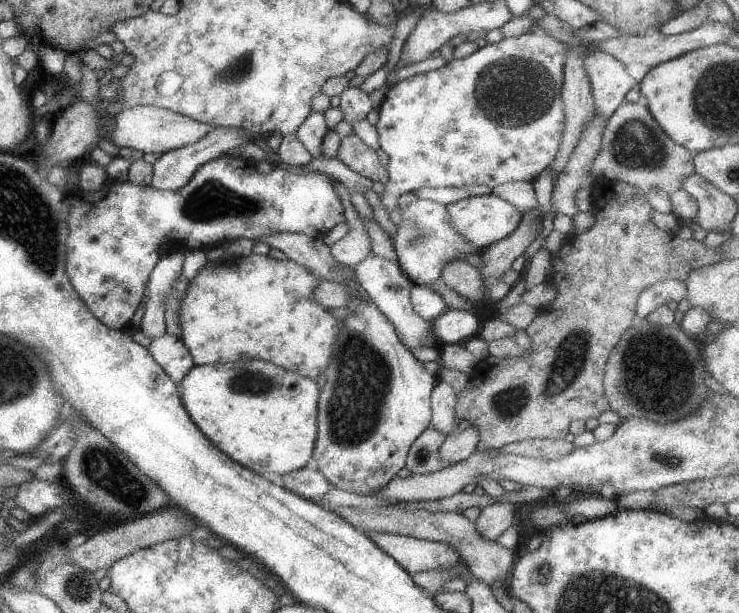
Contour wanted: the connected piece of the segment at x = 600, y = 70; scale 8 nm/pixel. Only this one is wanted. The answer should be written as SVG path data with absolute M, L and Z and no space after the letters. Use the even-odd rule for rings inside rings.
M594 51L592 54L586 55L584 68L586 68L586 74L588 74L592 86L595 114L607 121L615 110L625 102L624 97L635 84L634 77L628 73L623 62L602 51Z

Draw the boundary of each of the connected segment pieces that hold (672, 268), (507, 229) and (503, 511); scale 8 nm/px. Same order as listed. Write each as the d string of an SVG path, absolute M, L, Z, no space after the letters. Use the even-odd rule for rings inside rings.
M598 176L595 178L595 183L591 188L591 210L595 214L596 222L592 228L588 228L586 232L578 234L578 236L568 238L565 243L560 247L560 250L553 254L552 257L552 276L549 276L551 284L556 288L556 298L552 304L548 304L544 310L538 311L536 318L530 323L530 326L525 330L526 334L530 336L532 340L532 350L522 354L522 356L516 356L516 358L506 358L506 360L500 360L498 364L494 364L490 370L486 370L483 378L475 383L475 386L471 390L465 390L458 394L456 402L456 420L458 424L456 427L459 429L464 425L476 426L478 430L479 441L476 446L476 451L479 453L492 452L492 450L500 450L508 444L515 442L522 442L523 440L534 439L552 439L552 440L564 440L566 434L569 433L568 428L573 420L589 420L590 418L598 418L604 411L609 409L608 401L605 400L605 381L604 375L606 374L606 362L610 352L614 350L614 346L618 346L622 334L626 332L626 329L636 319L636 307L638 296L642 294L642 290L646 290L648 286L652 286L654 282L662 282L665 280L680 280L685 281L688 278L688 274L692 270L696 270L702 266L708 264L714 264L720 261L722 258L722 252L720 248L708 248L704 246L702 241L695 239L683 240L679 239L671 232L666 232L661 228L658 228L655 219L655 210L649 204L648 198L643 192L632 186L620 181L611 181L606 176Z
M494 193L469 196L468 198L458 200L454 204L449 204L447 207L452 228L456 228L458 234L462 234L480 252L491 244L504 240L509 234L512 234L518 228L523 215L520 208L512 206L510 202L502 200Z
M495 501L481 509L476 520L476 530L486 540L495 541L502 532L514 525L515 504Z

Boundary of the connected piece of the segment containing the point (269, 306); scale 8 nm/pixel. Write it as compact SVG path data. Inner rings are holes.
M252 253L248 256L223 260L220 263L212 265L206 264L204 268L189 281L189 286L181 298L180 318L178 318L178 320L180 320L180 328L182 328L180 337L184 341L186 348L190 351L195 365L227 363L250 359L264 360L264 362L270 362L270 364L274 364L274 366L285 368L288 372L298 372L298 374L302 374L302 376L316 381L316 378L318 378L320 374L324 374L328 366L330 366L336 338L338 338L338 335L342 332L342 328L344 328L341 313L324 308L322 304L318 304L318 302L314 300L314 289L318 284L320 284L320 278L314 276L306 266L302 266L302 264L298 264L294 262L294 260L274 259L268 255L256 255Z

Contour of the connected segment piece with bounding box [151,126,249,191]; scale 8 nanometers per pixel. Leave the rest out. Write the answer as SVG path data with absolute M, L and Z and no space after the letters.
M223 126L214 127L214 130L210 130L204 138L200 138L198 142L190 144L190 146L184 146L184 148L176 148L176 150L170 150L166 154L159 155L153 163L153 177L151 185L154 188L163 191L175 191L180 190L183 186L186 186L194 173L200 166L204 166L206 162L218 158L222 153L229 149L234 149L236 146L240 146L243 142L249 140L249 132L243 128L226 127Z

